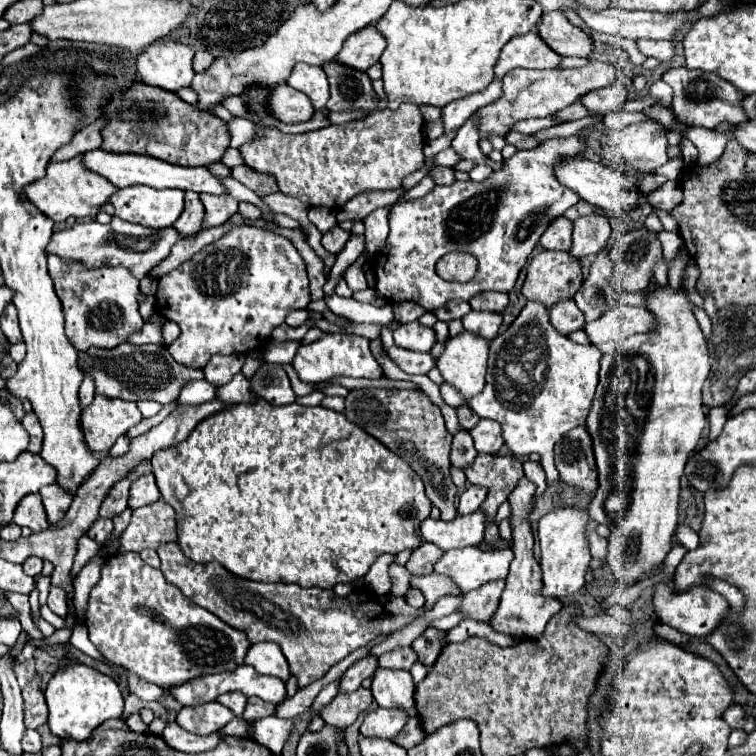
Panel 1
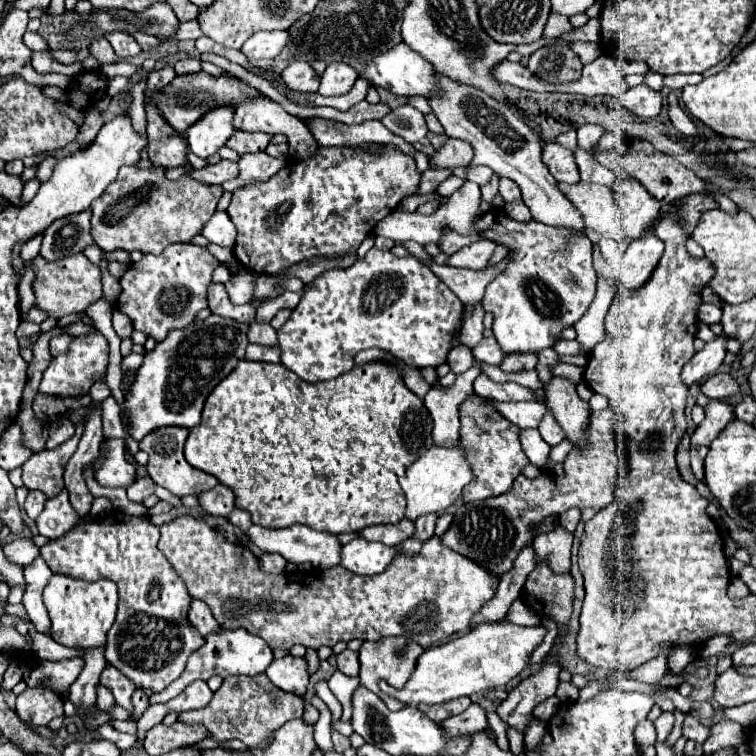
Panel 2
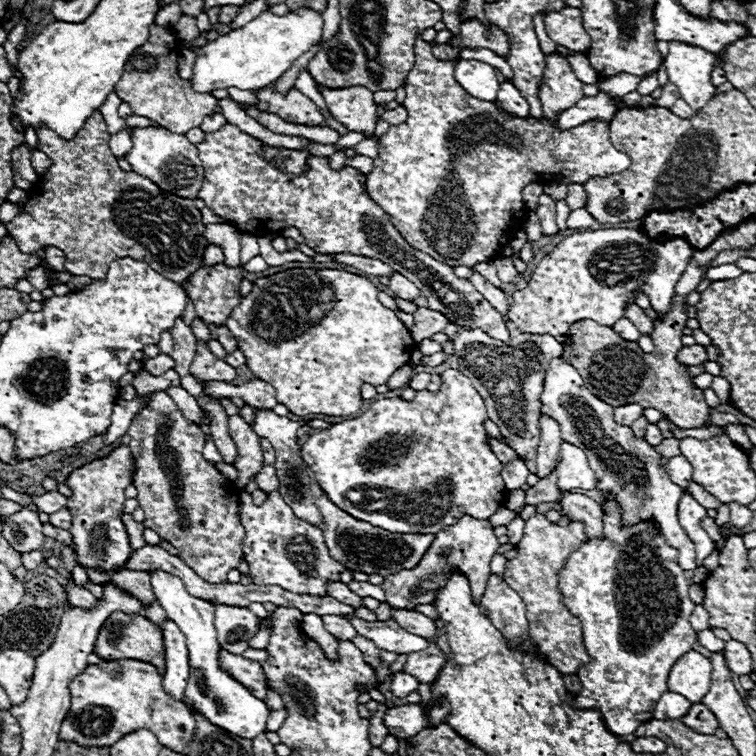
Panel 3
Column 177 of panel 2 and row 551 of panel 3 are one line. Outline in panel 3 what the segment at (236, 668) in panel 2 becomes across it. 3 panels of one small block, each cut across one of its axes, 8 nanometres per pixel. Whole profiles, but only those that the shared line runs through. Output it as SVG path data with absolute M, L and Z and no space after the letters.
M552 358L544 376L544 390L540 394L542 414L558 420L562 428L562 440L582 448L588 456L592 470L598 476L598 488L608 492L606 498L614 498L622 504L624 524L634 524L648 516L654 516L660 524L670 546L678 548L678 564L682 570L694 570L696 546L678 522L678 500L682 488L670 482L660 456L644 438L634 438L628 426L618 426L612 418L614 410L598 400L586 388L578 370L562 358Z

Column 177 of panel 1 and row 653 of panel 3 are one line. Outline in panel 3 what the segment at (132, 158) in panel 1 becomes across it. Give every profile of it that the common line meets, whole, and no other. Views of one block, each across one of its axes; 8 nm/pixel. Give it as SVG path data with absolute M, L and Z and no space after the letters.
M166 620L160 628L162 628L164 652L166 652L166 670L162 674L164 690L170 696L176 696L176 700L182 700L190 676L186 638L172 620Z

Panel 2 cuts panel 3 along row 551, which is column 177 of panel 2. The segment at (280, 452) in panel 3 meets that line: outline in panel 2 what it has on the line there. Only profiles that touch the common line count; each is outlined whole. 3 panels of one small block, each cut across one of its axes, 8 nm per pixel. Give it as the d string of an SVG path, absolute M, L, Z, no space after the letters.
M210 314L206 320L194 320L182 330L172 330L152 352L144 354L144 364L126 396L126 416L130 436L142 440L156 428L182 426L194 428L202 420L202 408L214 386L224 380L246 354L248 324Z

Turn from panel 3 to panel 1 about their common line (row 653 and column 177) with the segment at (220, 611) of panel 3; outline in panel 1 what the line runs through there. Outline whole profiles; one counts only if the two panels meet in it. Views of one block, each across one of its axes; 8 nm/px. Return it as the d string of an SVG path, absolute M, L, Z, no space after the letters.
M112 218L110 224L100 224L96 220L92 222L78 222L72 228L60 228L52 234L46 252L58 254L66 262L84 262L88 268L98 266L124 266L128 268L134 278L142 280L146 278L162 260L170 256L170 250L176 242L180 242L182 236L178 230L162 228L162 230L150 230L146 226L138 226L136 222L122 222L120 218Z

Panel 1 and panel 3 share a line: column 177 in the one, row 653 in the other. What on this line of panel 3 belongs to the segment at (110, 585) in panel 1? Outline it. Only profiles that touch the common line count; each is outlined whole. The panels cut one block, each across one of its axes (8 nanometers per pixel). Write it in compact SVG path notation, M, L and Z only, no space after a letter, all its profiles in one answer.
M604 500L602 512L602 538L588 538L570 554L570 560L566 560L558 572L558 590L562 594L562 604L582 624L584 646L590 656L588 666L584 664L576 672L582 682L582 690L572 706L602 712L606 730L614 736L626 736L640 724L652 720L656 702L668 690L666 680L670 668L698 640L698 632L690 626L690 614L696 604L688 598L688 580L684 570L678 566L678 550L666 544L666 538L654 520L624 526L622 508L616 500Z

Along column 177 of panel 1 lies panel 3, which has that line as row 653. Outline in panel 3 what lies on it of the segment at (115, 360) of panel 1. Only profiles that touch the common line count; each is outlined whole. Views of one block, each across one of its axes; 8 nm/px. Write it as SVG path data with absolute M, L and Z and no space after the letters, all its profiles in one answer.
M356 634L356 636L352 638L352 642L354 642L354 646L362 652L364 662L374 670L376 680L378 680L378 686L382 686L382 684L392 676L392 674L390 674L390 664L398 658L398 654L378 648L372 640L368 640L368 638L360 636L360 634Z

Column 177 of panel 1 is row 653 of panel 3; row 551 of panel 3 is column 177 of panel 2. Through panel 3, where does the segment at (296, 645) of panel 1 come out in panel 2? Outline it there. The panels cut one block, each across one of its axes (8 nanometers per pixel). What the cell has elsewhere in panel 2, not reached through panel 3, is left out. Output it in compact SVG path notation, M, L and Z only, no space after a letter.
M192 516L174 518L160 526L160 550L172 568L182 576L190 596L204 600L222 628L246 628L252 634L264 638L272 648L290 650L294 644L318 650L320 646L334 646L344 640L378 640L382 636L406 636L424 648L442 644L456 634L470 630L470 620L482 610L482 606L494 598L500 578L490 574L482 564L454 552L444 546L438 536L422 542L422 550L412 556L398 554L390 566L376 576L358 576L342 566L330 570L292 572L282 578L270 578L258 570L256 556L242 544L228 542L218 530L210 528L204 520Z

